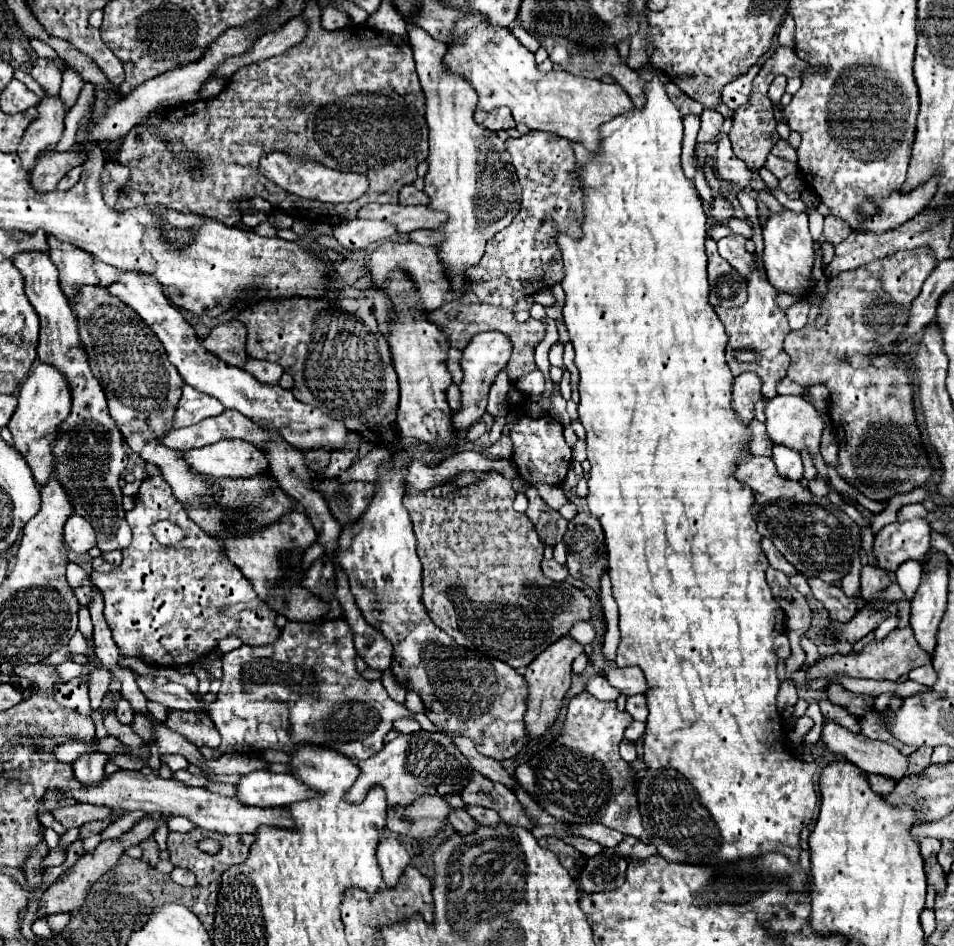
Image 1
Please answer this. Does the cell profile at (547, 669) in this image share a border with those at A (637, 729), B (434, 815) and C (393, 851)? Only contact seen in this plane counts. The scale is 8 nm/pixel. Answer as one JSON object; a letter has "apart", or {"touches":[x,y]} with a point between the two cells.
{"A":"apart","B":"apart","C":"apart"}

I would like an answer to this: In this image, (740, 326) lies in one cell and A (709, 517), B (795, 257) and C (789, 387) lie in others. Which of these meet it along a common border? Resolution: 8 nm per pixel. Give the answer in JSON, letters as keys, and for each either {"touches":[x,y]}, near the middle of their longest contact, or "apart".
{"A":{"touches":[726,343]},"B":{"touches":[770,283]},"C":{"touches":[777,382]}}

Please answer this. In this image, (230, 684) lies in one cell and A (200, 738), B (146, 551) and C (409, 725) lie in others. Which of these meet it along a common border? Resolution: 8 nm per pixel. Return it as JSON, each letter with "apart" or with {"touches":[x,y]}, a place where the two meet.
{"A":{"touches":[215,729]},"B":{"touches":[264,644]},"C":{"touches":[410,716]}}

